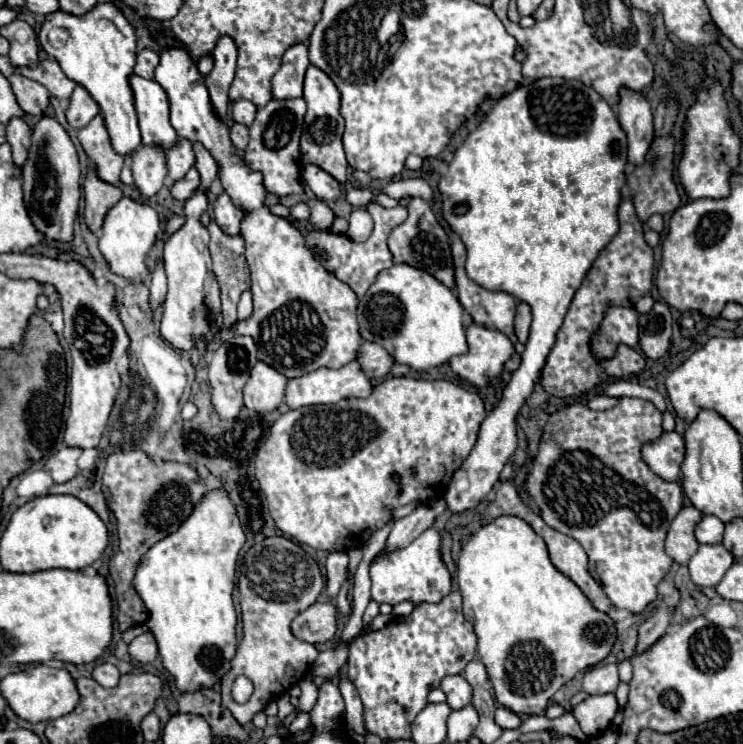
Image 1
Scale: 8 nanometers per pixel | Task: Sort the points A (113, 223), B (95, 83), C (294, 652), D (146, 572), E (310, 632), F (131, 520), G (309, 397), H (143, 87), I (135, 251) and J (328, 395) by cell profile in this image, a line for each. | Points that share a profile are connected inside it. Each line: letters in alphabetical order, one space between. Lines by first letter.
A I
B
C
D
E
F
G J
H

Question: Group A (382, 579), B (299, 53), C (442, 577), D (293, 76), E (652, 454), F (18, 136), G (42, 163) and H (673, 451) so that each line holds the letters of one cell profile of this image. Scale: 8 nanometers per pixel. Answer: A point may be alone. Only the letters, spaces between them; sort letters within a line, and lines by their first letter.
A C
B D
E H
F
G

